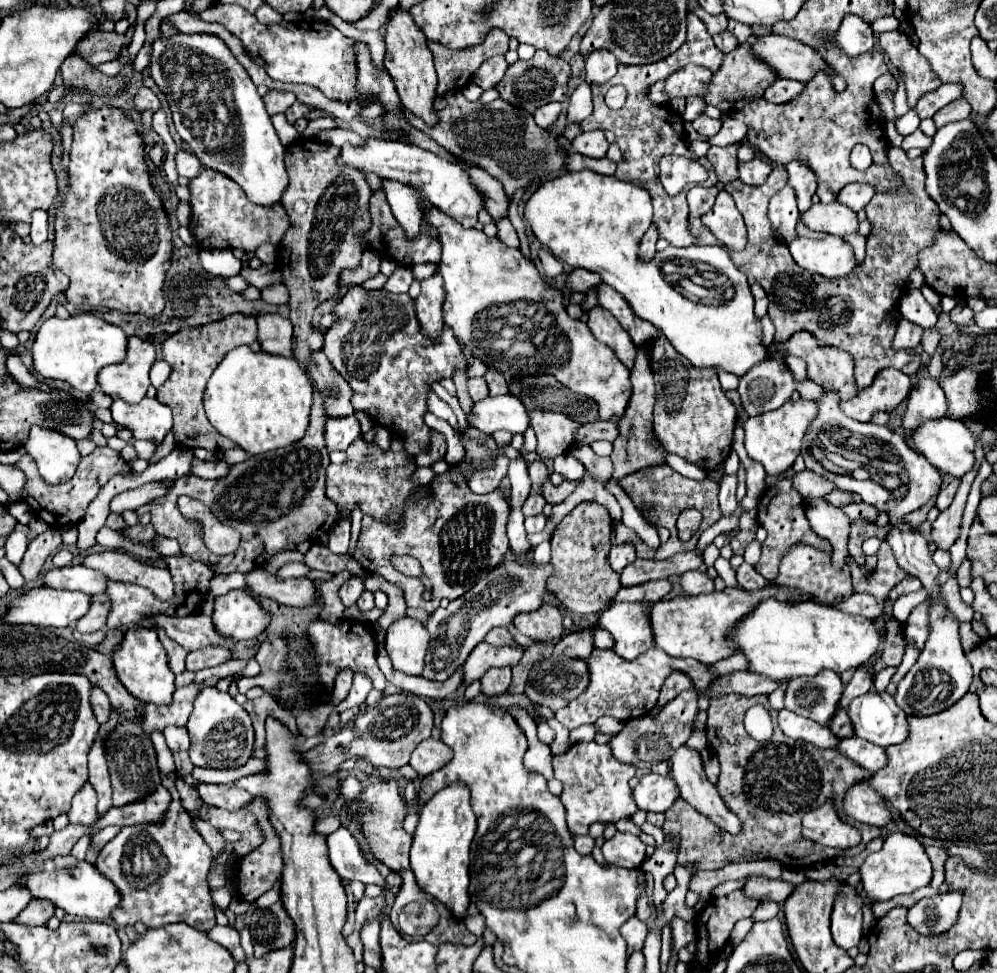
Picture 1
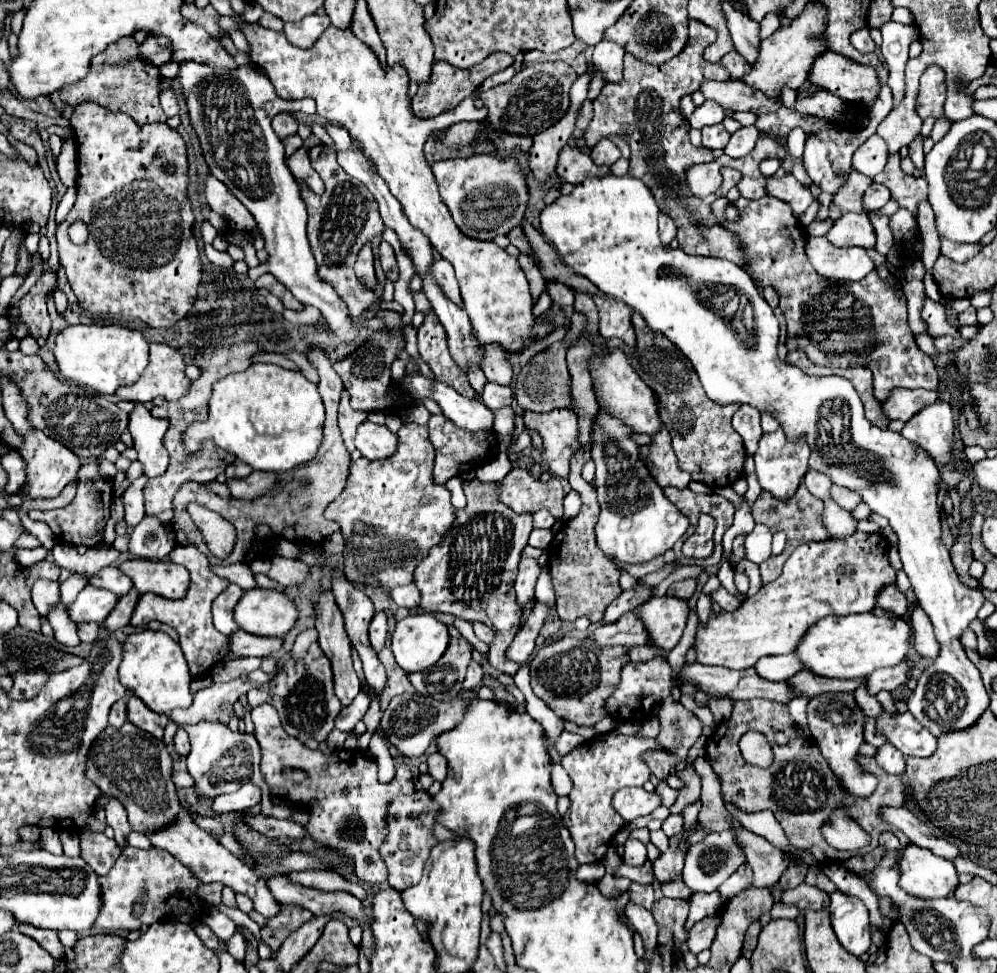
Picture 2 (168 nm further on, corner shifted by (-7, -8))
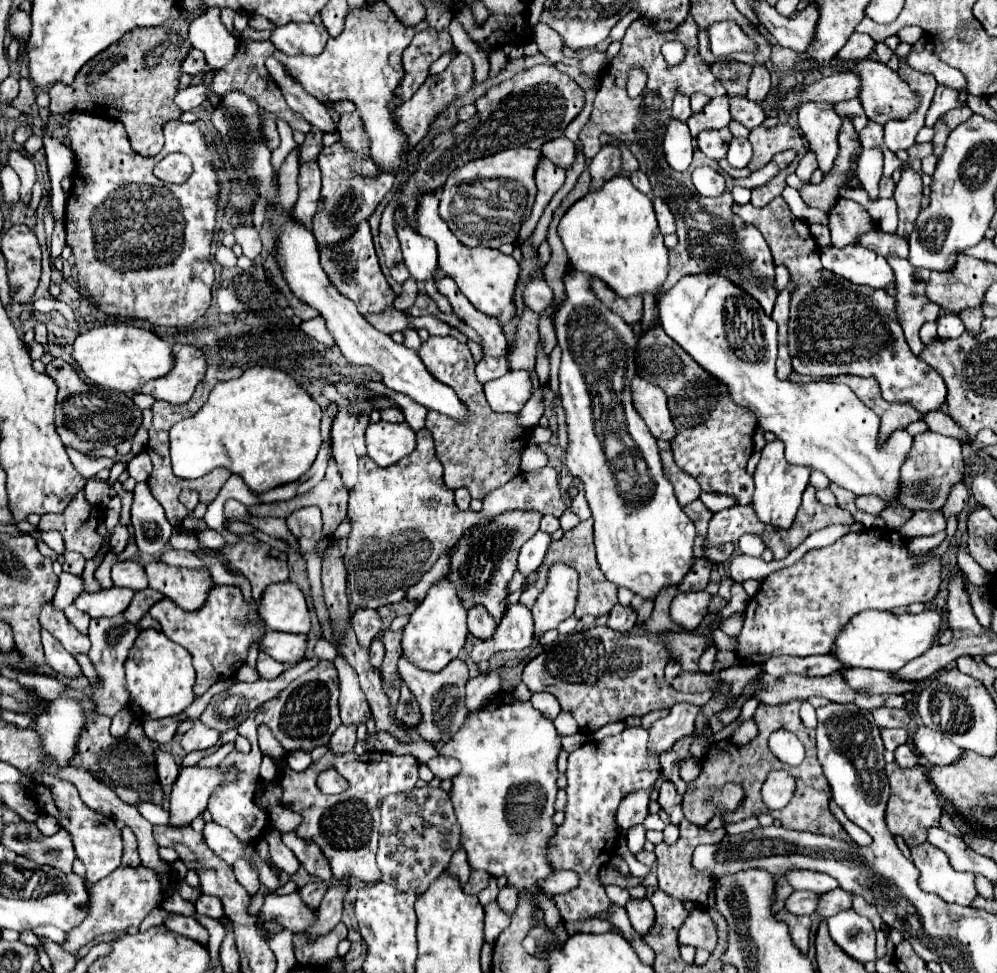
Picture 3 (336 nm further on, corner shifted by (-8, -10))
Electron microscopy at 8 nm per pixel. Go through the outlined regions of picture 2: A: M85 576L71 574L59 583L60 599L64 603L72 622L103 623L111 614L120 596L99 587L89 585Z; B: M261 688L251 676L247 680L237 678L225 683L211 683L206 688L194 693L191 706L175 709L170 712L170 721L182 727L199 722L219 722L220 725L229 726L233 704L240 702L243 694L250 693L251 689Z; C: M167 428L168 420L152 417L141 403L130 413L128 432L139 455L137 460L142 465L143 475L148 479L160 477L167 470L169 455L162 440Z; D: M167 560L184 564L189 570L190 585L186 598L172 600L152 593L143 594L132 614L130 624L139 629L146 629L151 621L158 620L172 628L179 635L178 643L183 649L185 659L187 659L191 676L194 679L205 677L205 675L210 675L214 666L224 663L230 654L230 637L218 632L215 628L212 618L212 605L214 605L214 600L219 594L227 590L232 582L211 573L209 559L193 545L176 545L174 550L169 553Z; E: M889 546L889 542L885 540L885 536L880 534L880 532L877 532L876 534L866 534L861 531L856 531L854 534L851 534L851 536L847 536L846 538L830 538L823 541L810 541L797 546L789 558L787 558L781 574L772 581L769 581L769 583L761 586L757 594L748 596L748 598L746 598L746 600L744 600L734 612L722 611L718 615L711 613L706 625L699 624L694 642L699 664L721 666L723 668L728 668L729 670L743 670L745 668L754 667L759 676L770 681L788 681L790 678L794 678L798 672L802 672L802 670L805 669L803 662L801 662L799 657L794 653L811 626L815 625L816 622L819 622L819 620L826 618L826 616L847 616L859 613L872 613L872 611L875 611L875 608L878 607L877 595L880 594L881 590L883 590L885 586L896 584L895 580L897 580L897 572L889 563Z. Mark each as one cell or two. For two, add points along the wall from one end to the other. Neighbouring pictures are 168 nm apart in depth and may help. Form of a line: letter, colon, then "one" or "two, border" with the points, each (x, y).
A: two, border (88, 583), (67, 606), (67, 609)
B: one
C: one
D: one
E: two, border (793, 653), (767, 655), (761, 657), (754, 666)

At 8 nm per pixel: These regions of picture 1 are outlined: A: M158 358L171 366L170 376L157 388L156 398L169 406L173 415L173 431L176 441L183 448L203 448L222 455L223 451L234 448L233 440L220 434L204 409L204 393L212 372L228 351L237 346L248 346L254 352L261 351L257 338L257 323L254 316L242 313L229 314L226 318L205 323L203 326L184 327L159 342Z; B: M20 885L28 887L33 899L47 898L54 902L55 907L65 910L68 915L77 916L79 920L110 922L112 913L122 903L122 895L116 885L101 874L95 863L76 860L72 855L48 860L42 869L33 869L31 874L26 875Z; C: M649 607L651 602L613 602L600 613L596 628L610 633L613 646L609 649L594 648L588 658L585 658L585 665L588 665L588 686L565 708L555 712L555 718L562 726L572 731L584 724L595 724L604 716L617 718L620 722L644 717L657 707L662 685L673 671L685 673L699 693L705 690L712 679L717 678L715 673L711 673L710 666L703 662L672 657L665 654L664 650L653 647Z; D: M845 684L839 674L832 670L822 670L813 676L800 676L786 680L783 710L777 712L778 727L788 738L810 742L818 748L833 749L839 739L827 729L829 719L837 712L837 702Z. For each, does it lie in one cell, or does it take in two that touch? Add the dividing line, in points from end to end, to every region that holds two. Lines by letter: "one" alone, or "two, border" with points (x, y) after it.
A: one
B: one
C: two, border (653, 647), (649, 647), (630, 660), (619, 657), (609, 648)
D: two, border (785, 708), (806, 717), (826, 726)

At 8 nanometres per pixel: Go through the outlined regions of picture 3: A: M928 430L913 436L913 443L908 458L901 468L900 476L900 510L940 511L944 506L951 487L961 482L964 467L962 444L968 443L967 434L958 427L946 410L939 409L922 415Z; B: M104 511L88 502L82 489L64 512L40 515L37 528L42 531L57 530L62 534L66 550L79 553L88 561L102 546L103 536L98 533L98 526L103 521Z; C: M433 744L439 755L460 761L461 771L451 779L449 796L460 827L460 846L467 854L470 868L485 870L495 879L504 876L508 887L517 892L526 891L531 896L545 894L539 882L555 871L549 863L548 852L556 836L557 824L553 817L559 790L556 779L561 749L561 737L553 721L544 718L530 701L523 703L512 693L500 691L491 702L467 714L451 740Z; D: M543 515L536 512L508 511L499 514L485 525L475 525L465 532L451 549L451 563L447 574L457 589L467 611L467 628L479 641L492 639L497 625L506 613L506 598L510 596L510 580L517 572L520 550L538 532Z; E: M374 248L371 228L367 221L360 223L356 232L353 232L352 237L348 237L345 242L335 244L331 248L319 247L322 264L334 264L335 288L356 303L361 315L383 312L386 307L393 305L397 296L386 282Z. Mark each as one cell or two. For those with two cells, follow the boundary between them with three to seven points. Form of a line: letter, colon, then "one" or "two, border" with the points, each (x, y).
A: two, border (928, 430), (950, 435), (963, 443)
B: one
C: one
D: two, border (467, 611), (471, 607), (482, 606), (497, 624)
E: one

